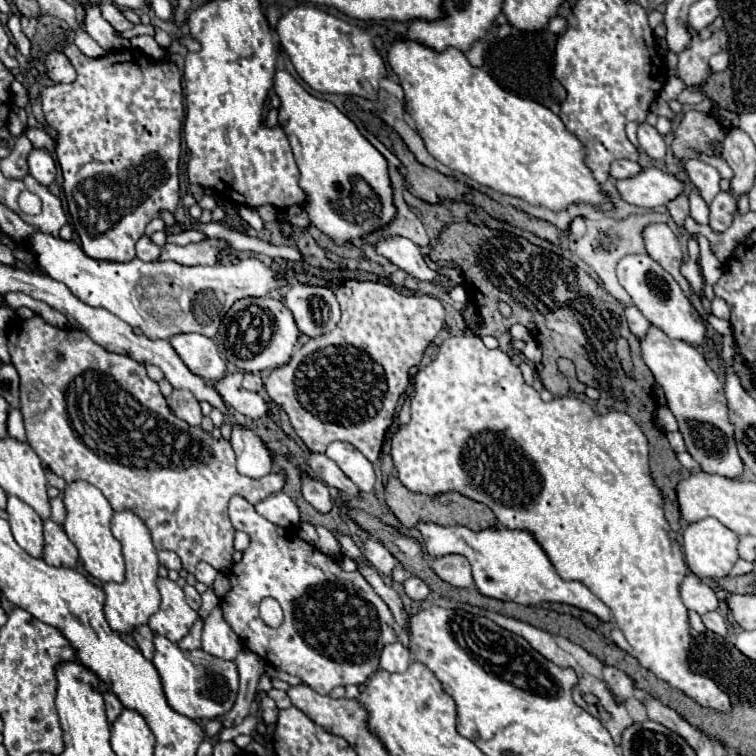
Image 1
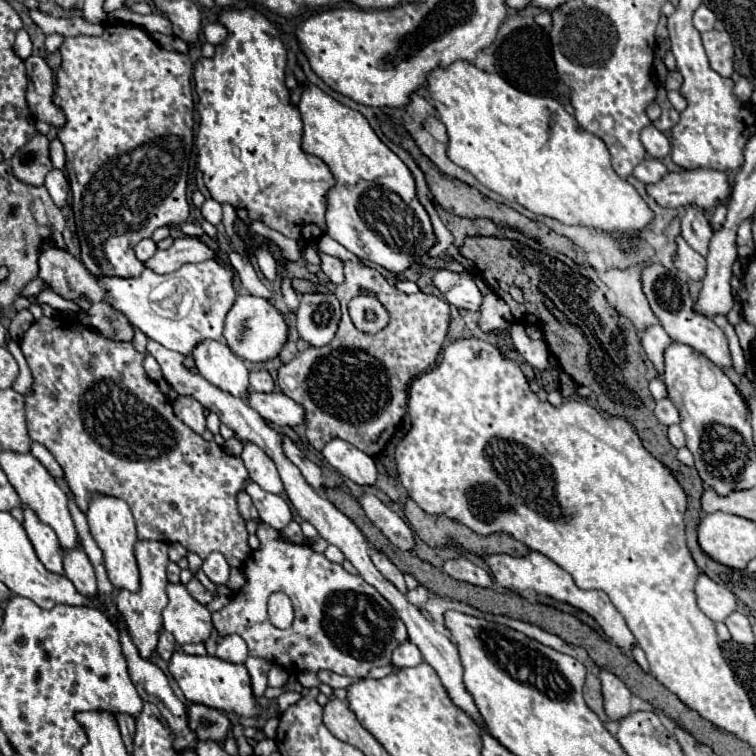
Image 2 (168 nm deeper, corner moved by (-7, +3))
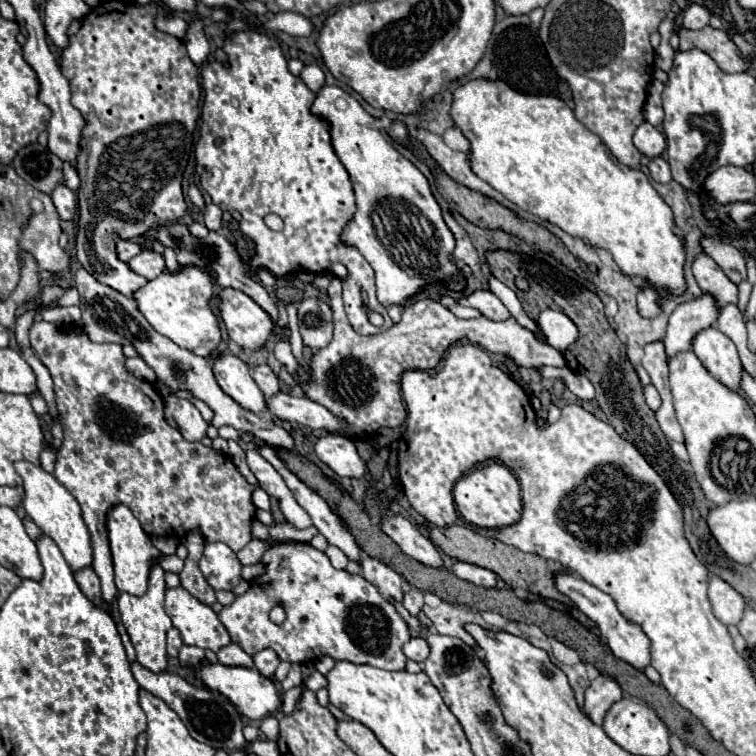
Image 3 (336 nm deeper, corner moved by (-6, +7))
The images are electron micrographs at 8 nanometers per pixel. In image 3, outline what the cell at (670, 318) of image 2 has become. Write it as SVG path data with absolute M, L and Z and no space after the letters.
M716 327L702 329L692 341L692 351L718 381L722 381L732 391L738 391L742 363L730 337L726 337Z

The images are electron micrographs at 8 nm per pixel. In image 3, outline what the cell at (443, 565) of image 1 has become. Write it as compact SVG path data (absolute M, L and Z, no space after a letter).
M454 561L452 565L452 573L464 581L470 581L478 587L494 587L496 585L496 573L492 573L490 569L472 565L472 563L464 563L464 561Z

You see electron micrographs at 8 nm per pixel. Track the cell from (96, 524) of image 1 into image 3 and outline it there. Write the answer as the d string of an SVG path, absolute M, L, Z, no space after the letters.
M114 505L106 515L106 527L108 527L108 539L110 539L110 551L112 551L112 563L114 563L114 583L118 591L126 591L132 595L142 595L148 585L150 567L154 563L160 563L164 571L180 573L184 569L184 561L176 555L162 555L154 545L152 539L142 531L138 519L132 515L132 511L126 505Z

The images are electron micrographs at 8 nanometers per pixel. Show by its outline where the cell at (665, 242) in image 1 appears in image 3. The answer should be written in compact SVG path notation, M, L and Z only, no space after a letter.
M700 253L694 259L692 273L694 273L696 283L700 285L700 289L710 293L716 299L718 307L724 307L728 303L738 301L736 285L724 275L724 271L716 265L716 261L712 261L712 257L708 257L706 253Z

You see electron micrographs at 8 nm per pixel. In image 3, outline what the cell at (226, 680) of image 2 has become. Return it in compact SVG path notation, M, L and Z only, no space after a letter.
M206 659L200 661L200 665L196 667L196 677L200 679L200 683L210 689L210 691L218 691L220 695L224 695L226 699L230 699L238 711L248 717L248 719L264 719L266 715L274 713L280 707L280 697L278 691L272 683L272 679L262 677L256 669L250 667L228 667L222 663L208 663Z

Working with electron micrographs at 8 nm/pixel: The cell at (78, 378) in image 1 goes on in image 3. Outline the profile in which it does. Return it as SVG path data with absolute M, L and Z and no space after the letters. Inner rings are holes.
M36 321L36 323L32 323L32 327L30 327L30 343L32 343L32 349L34 349L36 357L48 367L48 371L50 371L50 375L52 375L54 393L56 393L56 407L58 407L58 417L52 417L50 413L46 413L44 417L38 417L42 429L44 429L44 447L46 447L46 449L52 449L52 451L56 453L54 477L76 497L76 501L78 501L80 507L82 507L82 517L84 517L84 523L86 523L86 527L88 527L88 531L90 531L90 537L92 537L92 549L94 549L94 563L92 563L92 567L94 567L96 575L98 575L100 581L102 581L102 597L104 597L104 601L106 601L108 605L114 601L114 597L116 597L118 591L116 591L116 585L114 585L114 571L112 571L112 559L110 559L110 549L108 549L106 513L108 513L114 505L118 505L118 503L128 505L128 509L132 509L134 517L140 521L142 529L144 529L150 537L178 537L178 539L182 539L182 537L186 537L190 531L196 529L196 531L200 531L200 533L206 537L208 543L222 541L222 543L226 543L226 545L228 545L232 551L236 551L236 553L238 553L240 549L244 549L244 547L250 543L250 539L252 539L252 537L250 537L250 523L252 523L252 519L256 517L256 507L254 507L254 503L252 503L252 493L254 493L254 489L258 489L258 485L248 483L246 477L236 469L236 465L232 463L232 459L230 459L228 455L224 457L222 453L214 451L212 447L202 445L200 441L184 441L184 437L180 435L180 431L168 425L168 421L166 421L166 417L164 417L164 399L162 399L162 395L156 393L154 385L150 385L148 381L142 381L142 379L138 379L138 377L134 377L134 375L128 373L128 369L126 369L126 357L124 357L124 353L122 353L122 345L118 345L118 343L92 343L92 341L88 339L88 335L86 335L82 329L62 329L62 327L58 327L58 325L54 325L54 323L48 323L48 321ZM56 419L62 423L62 431L64 431L64 439L62 439L62 445L60 445L58 449L54 447L54 439L52 439L52 423L54 423Z

